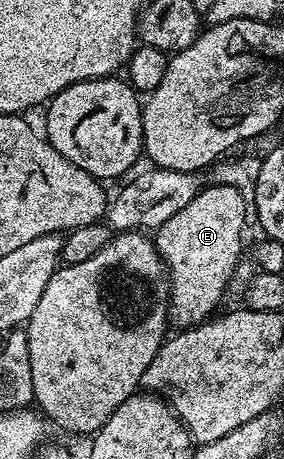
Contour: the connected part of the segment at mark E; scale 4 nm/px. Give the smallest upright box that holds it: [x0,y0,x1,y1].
[154,183,248,330]

